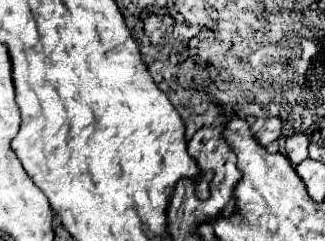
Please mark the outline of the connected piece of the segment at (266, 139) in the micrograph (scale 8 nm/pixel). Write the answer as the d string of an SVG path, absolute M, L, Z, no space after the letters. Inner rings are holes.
M265 118L265 124L255 132L255 138L261 146L267 146L269 142L277 140L281 136L281 120L279 118Z

